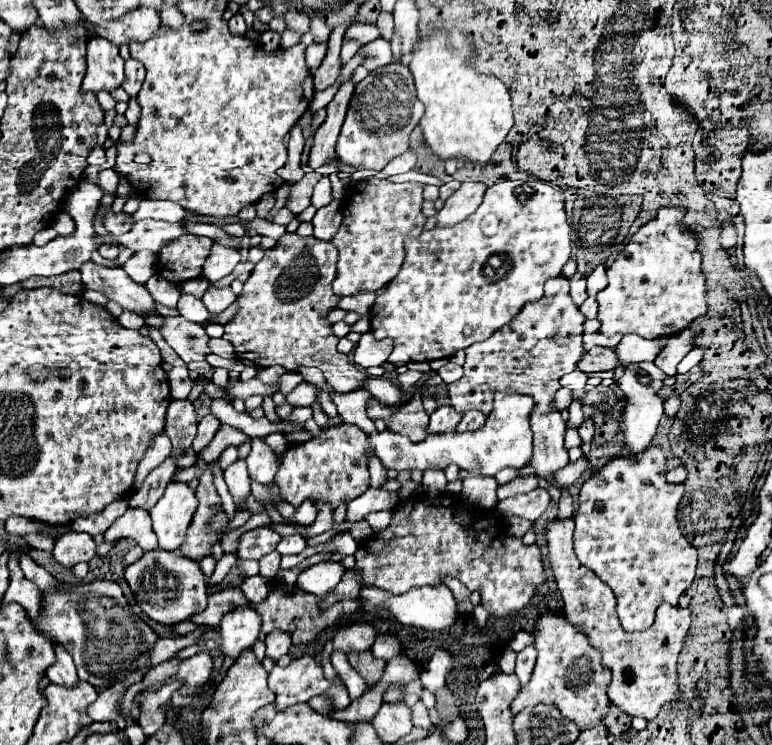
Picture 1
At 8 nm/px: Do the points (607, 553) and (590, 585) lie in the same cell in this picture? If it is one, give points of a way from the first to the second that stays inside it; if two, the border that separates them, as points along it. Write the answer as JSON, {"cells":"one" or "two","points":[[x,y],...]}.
{"cells":"two","points":[[576,554],[577,559],[586,568],[589,568],[593,575],[599,576],[602,582],[608,584],[614,593],[615,599]]}

